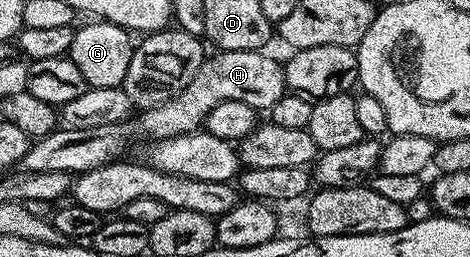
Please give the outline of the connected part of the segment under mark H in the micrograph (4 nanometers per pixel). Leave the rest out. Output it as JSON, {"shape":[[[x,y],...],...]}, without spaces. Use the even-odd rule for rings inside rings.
{"shape":[[[222,50],[205,57],[197,74],[186,88],[160,106],[147,107],[140,118],[140,134],[147,140],[169,138],[190,134],[203,127],[208,110],[222,100],[242,100],[258,112],[271,111],[272,105],[286,93],[283,65],[268,55],[268,52],[230,52]]]}

